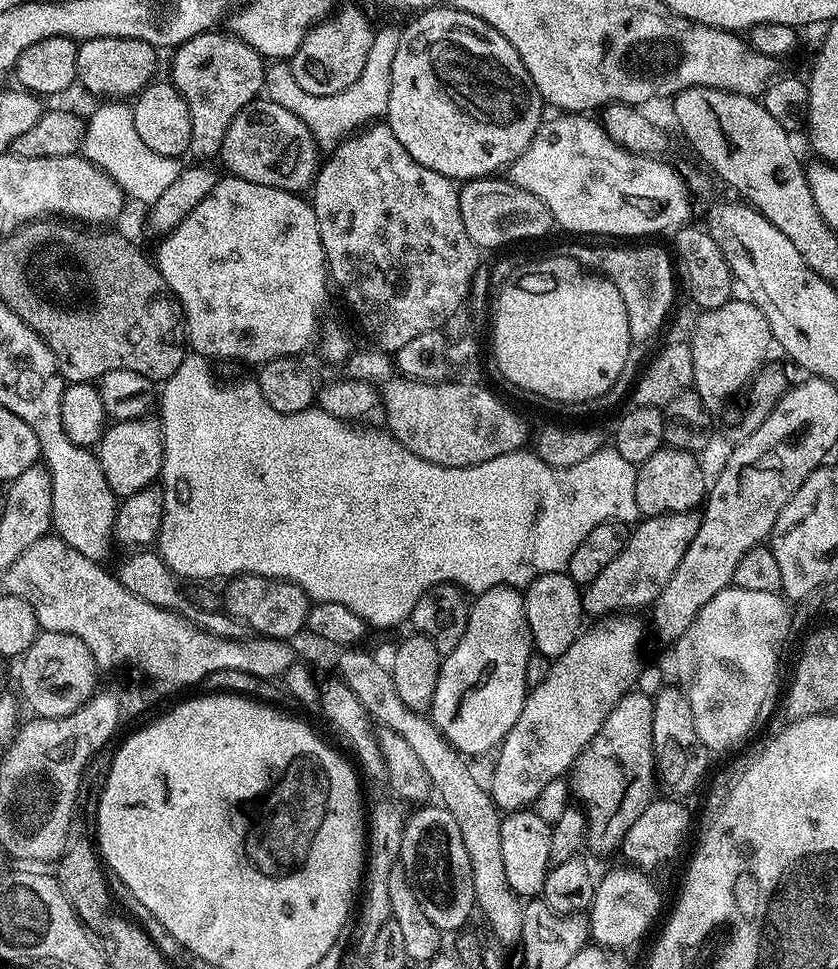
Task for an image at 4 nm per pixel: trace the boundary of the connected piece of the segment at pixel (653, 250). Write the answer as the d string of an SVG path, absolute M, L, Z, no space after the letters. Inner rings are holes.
M640 242L637 243L640 244L637 248L596 248L589 254L589 261L587 260L591 271L604 276L618 289L618 294L622 294L630 326L630 338L636 346L640 346L643 340L654 339L659 332L661 335L677 303L678 277L673 257L669 249L667 252L652 243L656 242Z

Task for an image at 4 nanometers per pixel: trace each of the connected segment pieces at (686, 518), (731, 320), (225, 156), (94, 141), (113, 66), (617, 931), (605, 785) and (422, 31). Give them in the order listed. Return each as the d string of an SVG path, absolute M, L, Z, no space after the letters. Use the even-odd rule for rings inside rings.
M695 511L679 512L678 514L670 514L669 516L649 516L641 519L629 531L628 541L622 550L622 554L618 554L618 558L614 558L614 562L606 565L606 570L602 570L602 574L598 574L598 578L594 578L594 582L586 585L582 592L585 613L592 618L608 618L613 614L628 614L632 608L647 609L658 598L658 594L662 594L662 590L666 586L666 582L670 582L670 578L674 574L674 570L678 570L678 562L682 562L682 554L686 554L686 550L690 546L690 542L694 542L694 534L698 534L698 526L700 525L700 516Z
M733 298L722 306L701 311L690 345L694 358L692 388L708 413L718 414L732 396L743 393L751 385L756 373L765 367L768 347L771 349L773 344L766 314L747 298Z
M257 98L239 112L234 122L230 122L230 130L226 130L226 138L220 147L219 159L224 160L228 166L227 171L231 175L241 176L246 182L258 182L262 186L274 186L287 192L300 194L311 189L322 163L320 151L322 148L316 135L308 129L306 122L302 122L302 118L298 118L295 110L278 106L267 98Z
M104 102L101 104L104 105L92 117L87 117L82 154L110 177L124 191L129 201L137 200L138 203L144 204L143 206L150 206L174 183L174 178L178 178L182 167L181 161L175 156L157 154L154 150L150 150L150 146L146 146L146 142L142 142L134 126L134 114L127 103Z
M90 38L79 41L78 70L79 87L84 87L92 96L100 98L135 98L143 88L153 83L156 72L157 49L151 44L134 38Z
M625 869L599 877L592 906L586 916L591 943L605 950L628 948L638 943L648 924L654 923L660 912L660 892L644 877L647 875L640 870Z
M633 690L627 692L610 710L606 722L594 734L591 742L584 747L574 765L574 790L585 800L587 818L587 847L596 852L619 849L626 830L638 822L642 810L654 799L652 783L657 783L656 759L652 749L654 734L653 697Z
M425 8L411 19L400 32L390 82L386 122L394 130L394 138L410 150L414 162L453 182L488 178L499 173L499 168L507 169L530 146L546 116L545 102L518 50L482 18L462 10Z

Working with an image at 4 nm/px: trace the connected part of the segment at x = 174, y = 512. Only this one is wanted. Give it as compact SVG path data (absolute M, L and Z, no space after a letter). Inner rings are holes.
M185 355L182 366L178 366L178 370L174 370L174 374L163 381L158 392L158 423L164 434L164 513L158 537L158 551L166 567L185 581L212 582L215 576L235 578L241 574L292 580L313 601L338 602L354 610L354 614L361 616L364 623L373 629L392 628L403 620L405 623L420 599L431 588L440 584L455 584L468 594L479 594L503 584L524 590L542 574L565 571L570 562L570 554L578 550L582 538L586 538L586 534L590 534L594 526L602 526L608 520L632 526L641 519L638 498L634 498L637 465L626 462L626 458L622 458L615 447L599 448L594 454L590 454L590 458L569 468L552 468L538 459L532 450L502 454L498 458L490 458L490 462L478 462L478 466L438 466L434 462L426 462L426 458L418 458L418 454L400 444L387 431L360 433L356 429L359 427L326 414L318 406L294 414L274 410L262 396L255 379L219 384L208 364L211 363L207 356Z

